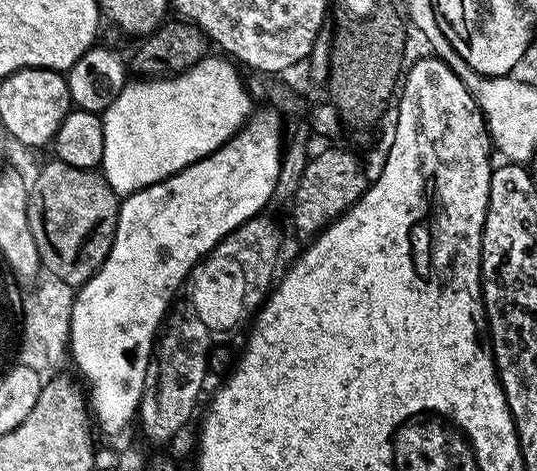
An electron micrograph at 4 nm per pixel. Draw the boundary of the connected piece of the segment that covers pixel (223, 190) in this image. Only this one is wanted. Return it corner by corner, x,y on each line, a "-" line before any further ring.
255,110
250,118
246,120
244,126
237,131
229,141
220,149
216,149
208,157
204,157
200,161
196,161
192,165
188,165
182,171
177,171
172,177
168,177
159,183
148,185
144,189
134,191
132,194
125,196
121,200
118,209
118,224
116,225
116,233
112,241
112,249
108,253
108,257
100,265
98,272
91,279
77,288
74,304
72,305
72,317
70,318
70,341
68,344
68,355
78,366
81,382
88,388
88,407
92,412
93,422
106,435
114,435
117,431
125,429
129,423
138,414
138,403
142,400
142,390
144,389
144,377
146,370
150,364
150,356
154,354
154,344
156,336
159,334
160,328
176,298
180,288
185,284
187,275
190,270
198,264
199,259
206,258
206,255
214,248
225,235
230,235
240,225
244,225
244,221
254,219
257,215
263,214
267,210
272,191
276,187
277,175
280,173
282,155
284,148
284,125
282,129
282,119
277,110
270,111

